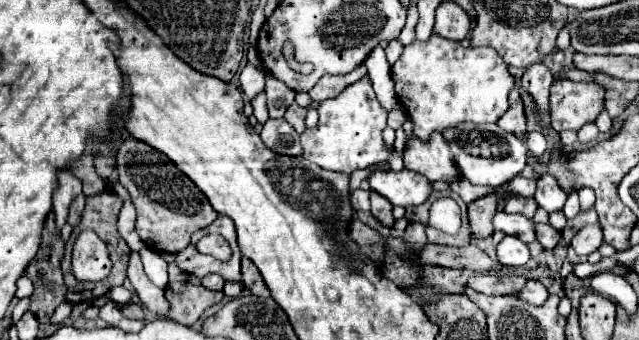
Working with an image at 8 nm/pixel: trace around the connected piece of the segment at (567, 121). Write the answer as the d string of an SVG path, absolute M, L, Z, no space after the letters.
M562 78L550 86L550 122L556 132L580 130L586 122L596 120L602 106L604 106L604 90L598 84L582 84Z

